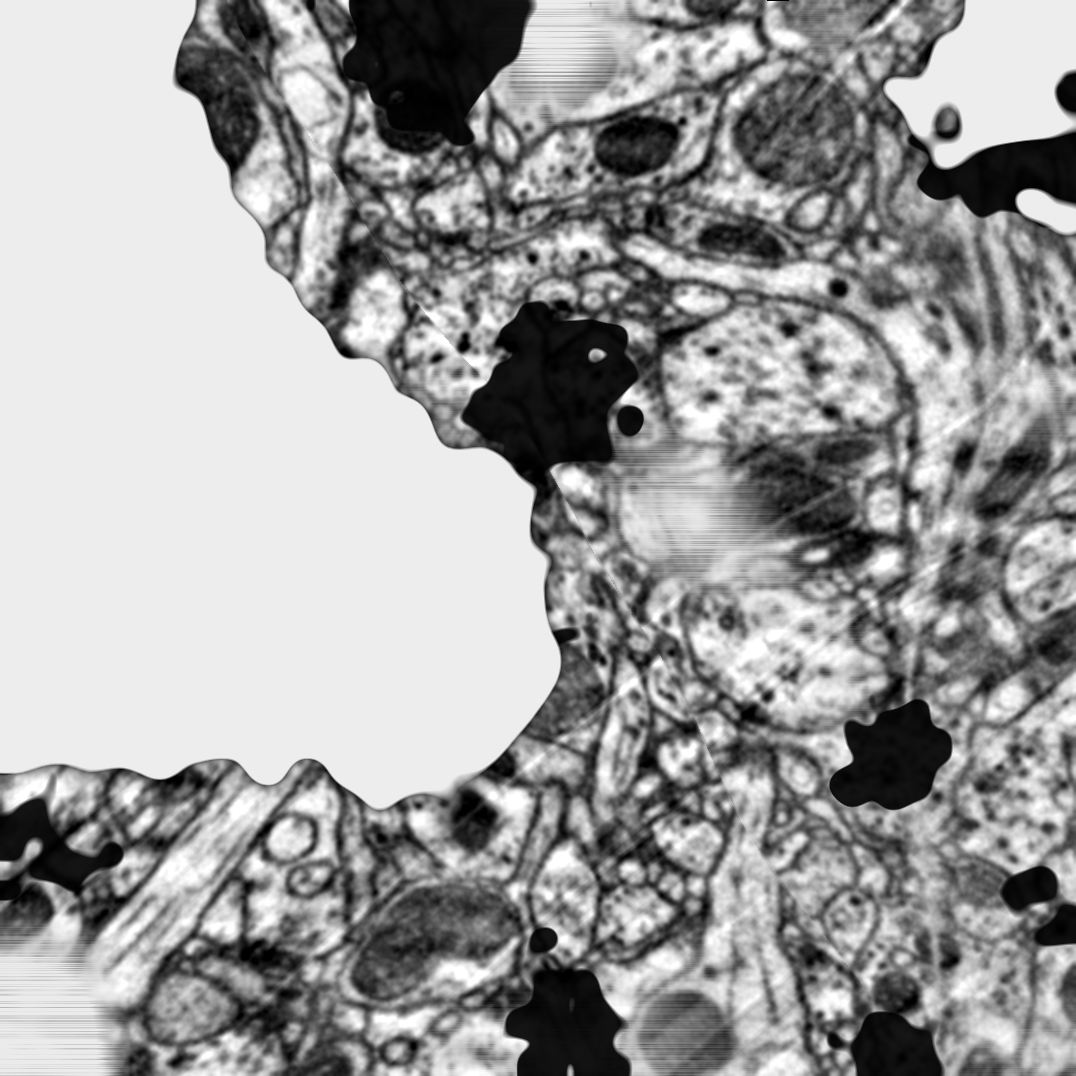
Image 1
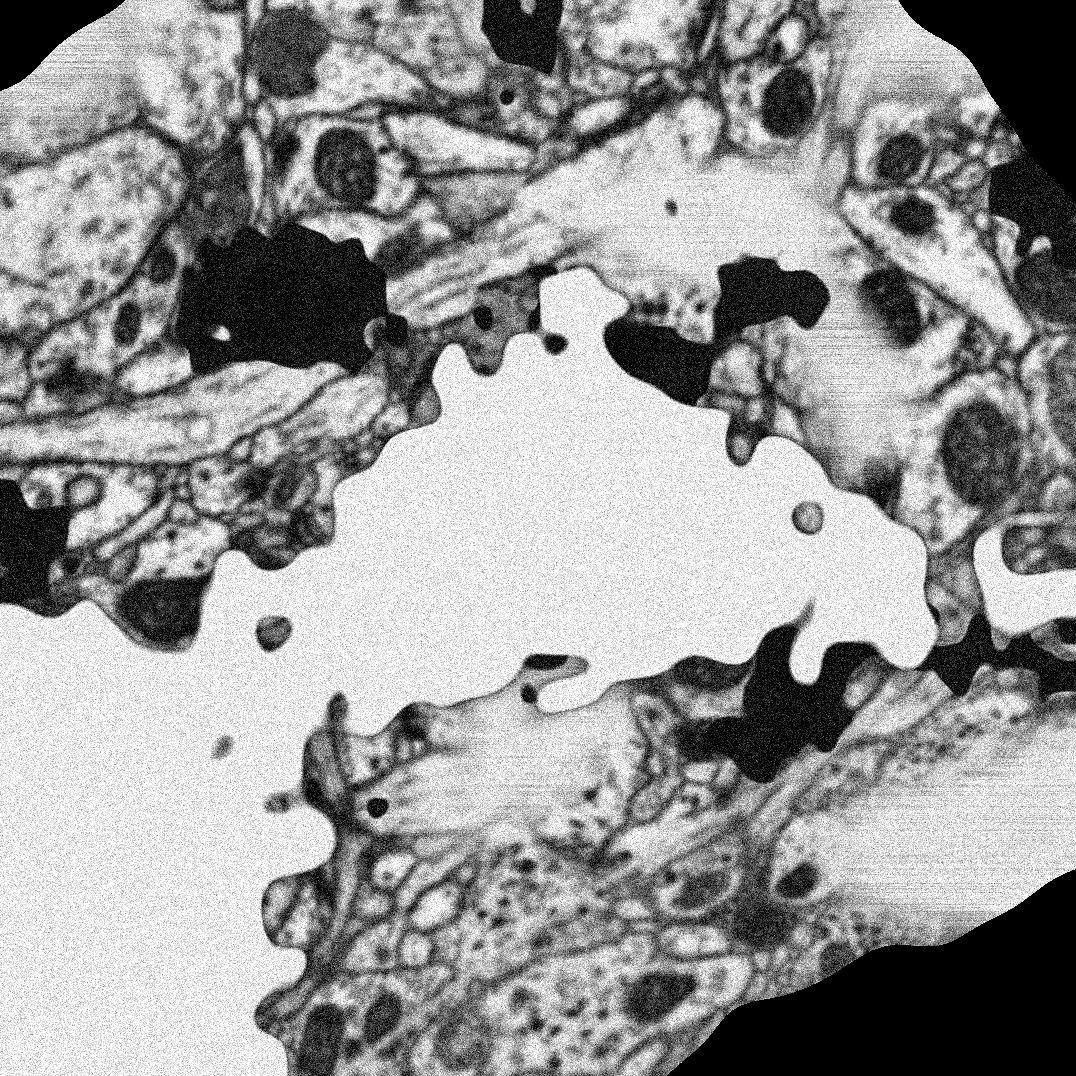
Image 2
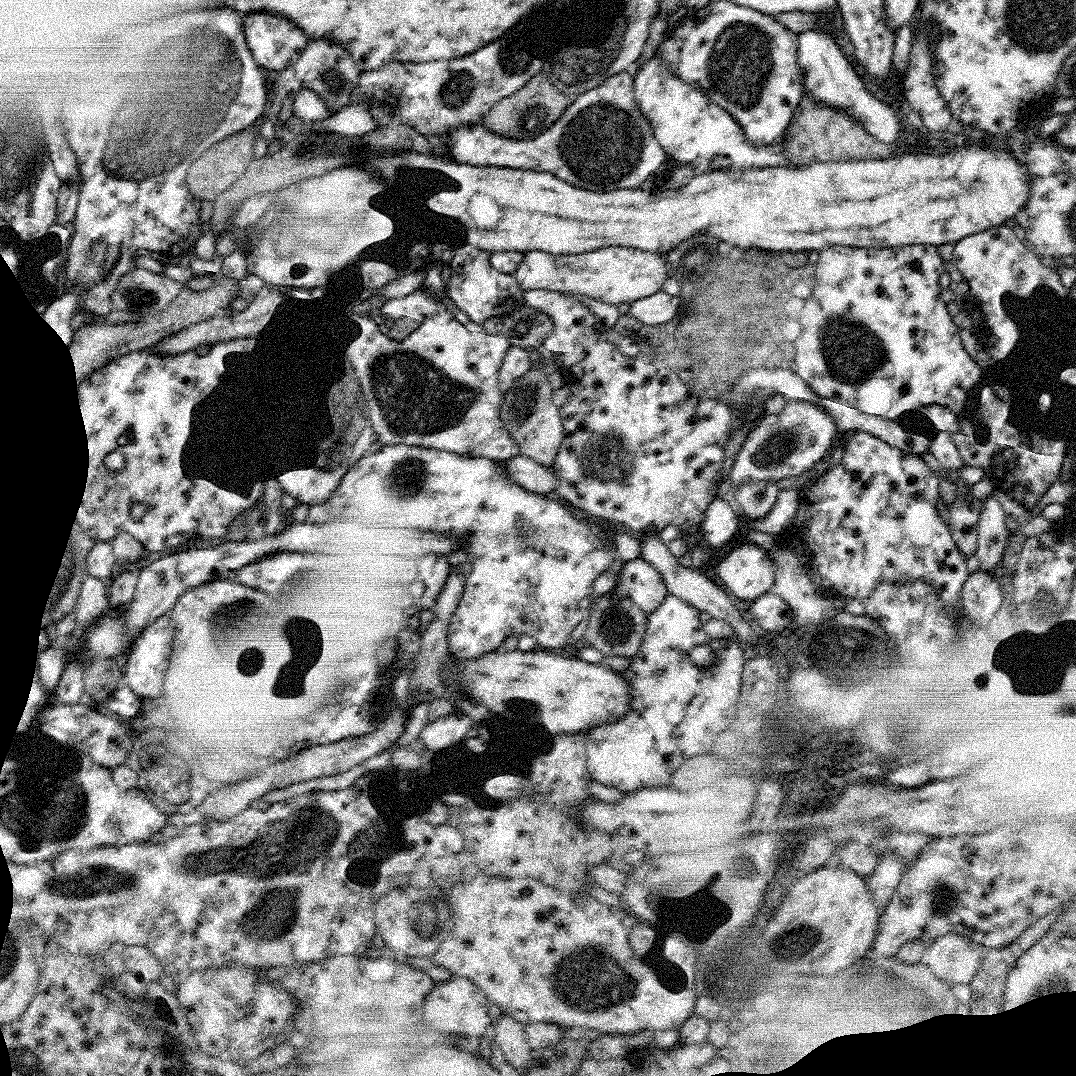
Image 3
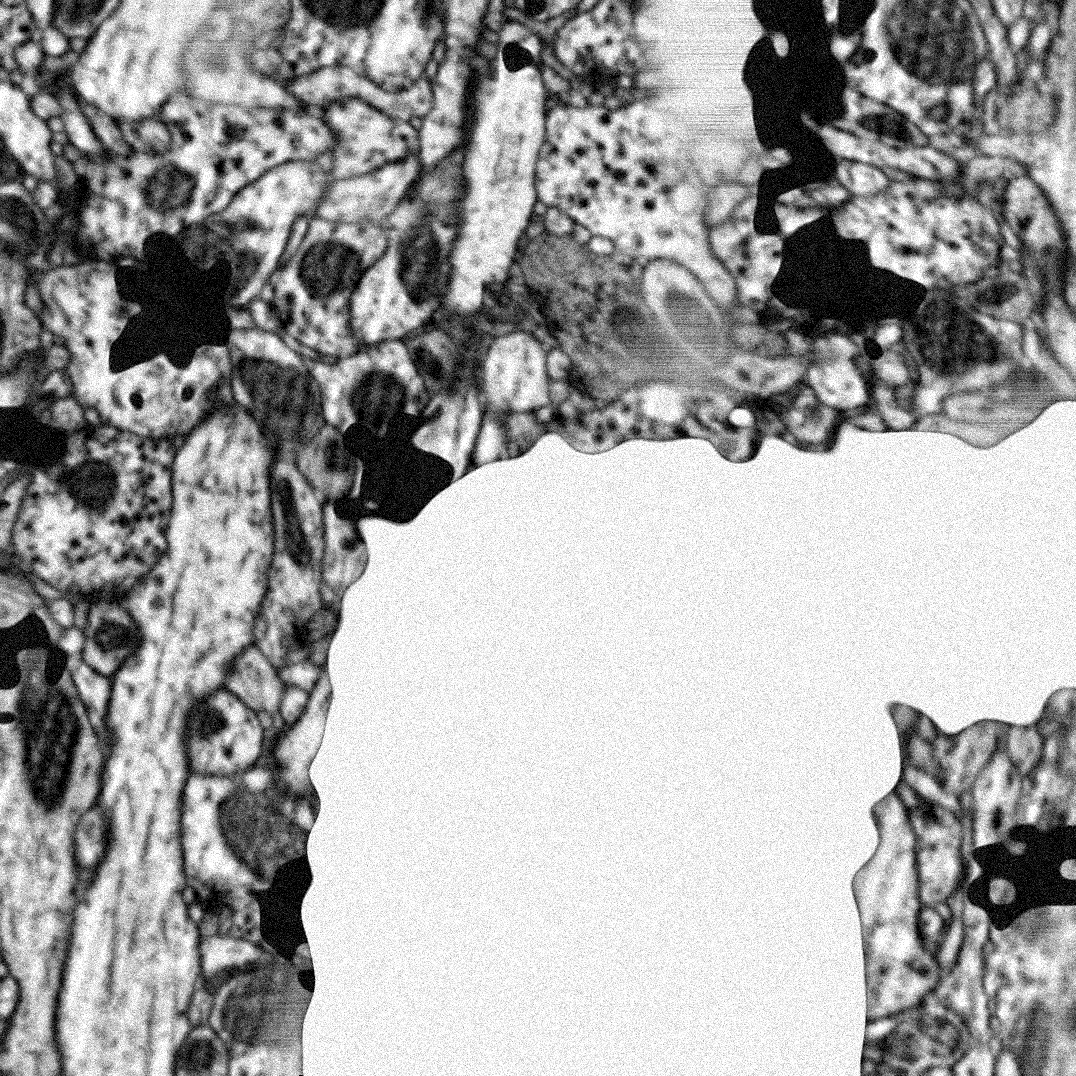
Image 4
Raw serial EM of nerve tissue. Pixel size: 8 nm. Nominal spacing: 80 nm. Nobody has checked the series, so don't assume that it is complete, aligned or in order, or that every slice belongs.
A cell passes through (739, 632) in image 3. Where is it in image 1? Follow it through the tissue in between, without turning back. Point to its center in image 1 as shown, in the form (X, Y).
(663, 608)

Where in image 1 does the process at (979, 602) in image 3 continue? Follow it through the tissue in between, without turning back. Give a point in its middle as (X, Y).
(696, 300)

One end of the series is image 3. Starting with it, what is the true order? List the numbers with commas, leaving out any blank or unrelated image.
3, 2, 4, 1

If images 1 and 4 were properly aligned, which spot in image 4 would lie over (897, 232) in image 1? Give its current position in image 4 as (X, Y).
(1009, 135)

